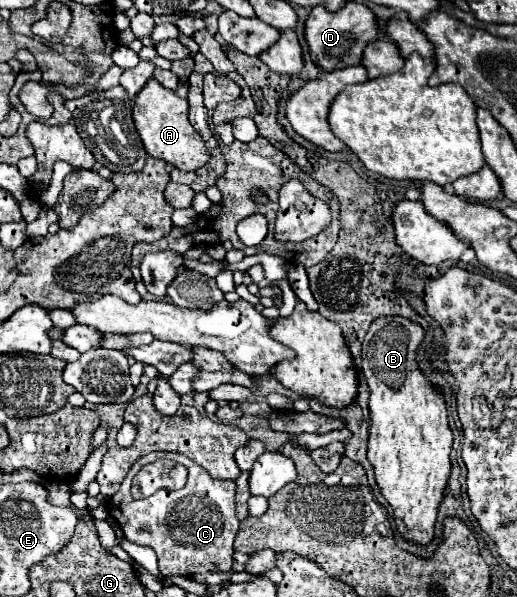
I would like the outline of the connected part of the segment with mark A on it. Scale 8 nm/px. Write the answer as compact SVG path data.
M148 80L142 92L134 98L134 124L142 138L146 152L154 158L160 158L178 170L198 170L200 166L208 164L210 152L202 142L200 134L188 122L188 102L178 98L174 90L160 86L156 80Z

